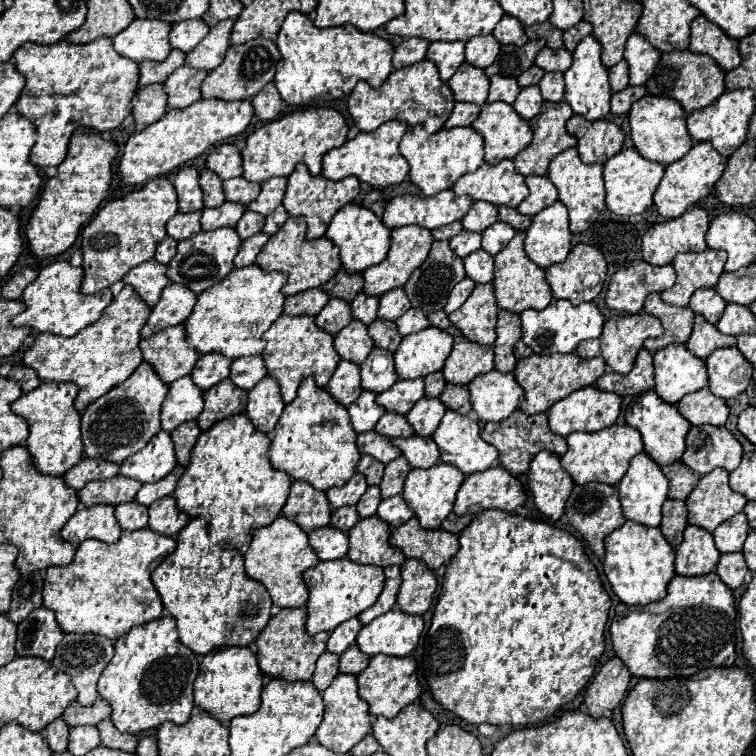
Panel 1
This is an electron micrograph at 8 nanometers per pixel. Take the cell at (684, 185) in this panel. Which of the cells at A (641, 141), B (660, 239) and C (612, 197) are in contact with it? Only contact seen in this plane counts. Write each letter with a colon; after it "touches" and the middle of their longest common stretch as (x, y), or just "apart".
A: touches (681, 157)
B: touches (682, 214)
C: touches (657, 185)

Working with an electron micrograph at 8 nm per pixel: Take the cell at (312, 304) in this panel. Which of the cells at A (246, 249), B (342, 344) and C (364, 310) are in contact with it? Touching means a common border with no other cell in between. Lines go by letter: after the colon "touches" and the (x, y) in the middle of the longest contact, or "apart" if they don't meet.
A: apart
B: apart
C: apart

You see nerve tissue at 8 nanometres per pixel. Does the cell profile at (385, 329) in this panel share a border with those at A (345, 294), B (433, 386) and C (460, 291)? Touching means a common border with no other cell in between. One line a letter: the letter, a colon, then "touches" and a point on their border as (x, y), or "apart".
A: apart
B: apart
C: apart

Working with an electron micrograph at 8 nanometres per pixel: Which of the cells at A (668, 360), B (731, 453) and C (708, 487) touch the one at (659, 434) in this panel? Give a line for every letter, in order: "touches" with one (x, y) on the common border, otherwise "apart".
A: touches (662, 398)
B: touches (684, 442)
C: apart

